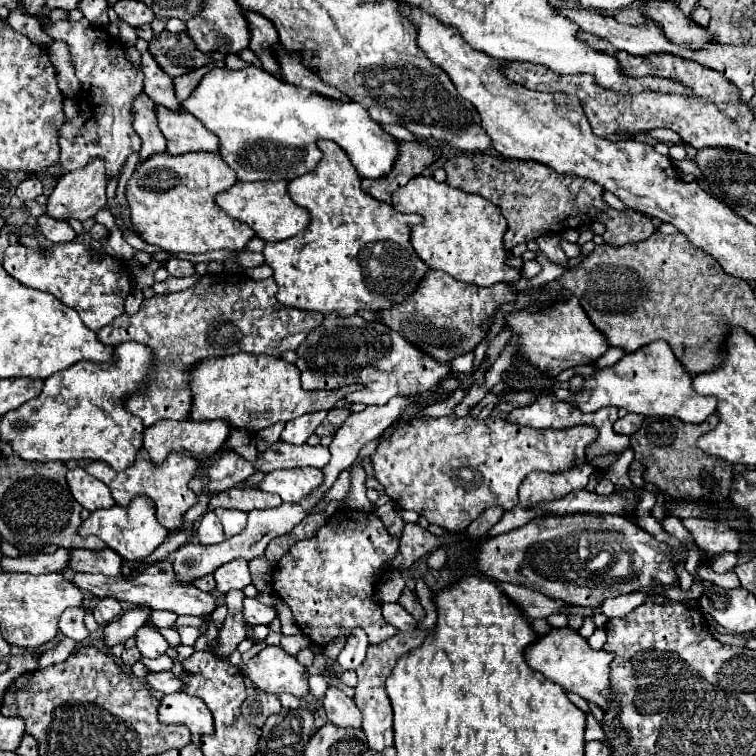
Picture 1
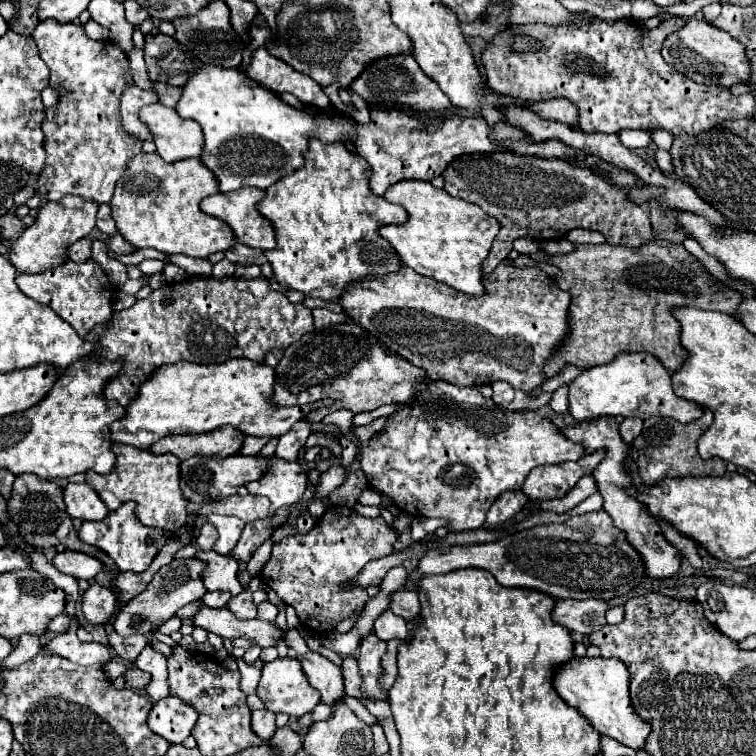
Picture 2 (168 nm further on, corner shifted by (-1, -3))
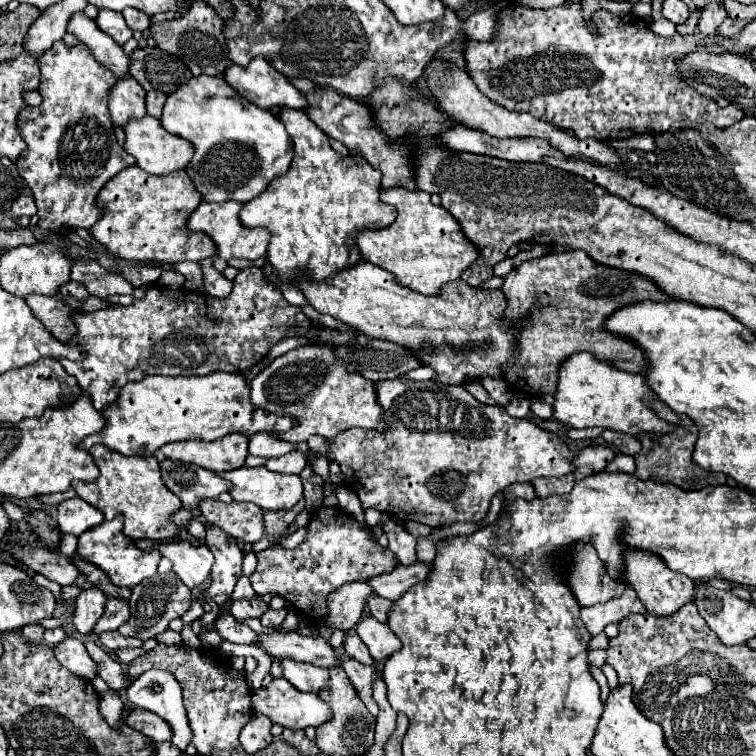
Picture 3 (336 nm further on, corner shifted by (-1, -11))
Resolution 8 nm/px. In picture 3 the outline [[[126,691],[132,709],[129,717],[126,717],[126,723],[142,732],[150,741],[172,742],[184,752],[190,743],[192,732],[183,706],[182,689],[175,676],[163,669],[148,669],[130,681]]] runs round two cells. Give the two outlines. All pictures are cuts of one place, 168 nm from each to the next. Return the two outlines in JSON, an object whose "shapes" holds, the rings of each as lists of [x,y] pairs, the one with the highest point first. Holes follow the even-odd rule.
{"shapes":[[[[148,669],[140,674],[138,678],[130,681],[126,691],[127,700],[129,700],[131,707],[144,708],[145,711],[155,712],[166,723],[169,723],[172,729],[172,744],[177,746],[181,752],[184,752],[190,743],[192,732],[183,706],[182,689],[175,676],[163,669]]],[[[131,707],[132,712],[126,717],[126,723],[134,730],[142,732],[152,742],[171,742],[172,729],[169,723],[158,714],[145,711],[144,708]]]]}

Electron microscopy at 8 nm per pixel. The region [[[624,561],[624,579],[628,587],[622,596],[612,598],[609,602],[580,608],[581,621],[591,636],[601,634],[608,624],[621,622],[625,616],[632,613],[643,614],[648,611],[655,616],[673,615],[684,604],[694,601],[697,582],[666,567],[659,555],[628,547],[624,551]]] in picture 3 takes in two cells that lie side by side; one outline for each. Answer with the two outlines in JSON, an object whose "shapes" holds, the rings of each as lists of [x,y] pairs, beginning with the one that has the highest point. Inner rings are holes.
{"shapes":[[[[628,547],[624,551],[624,561],[626,583],[635,589],[635,593],[645,604],[646,611],[651,614],[655,616],[673,615],[684,604],[694,601],[697,582],[666,567],[664,560],[659,555]]],[[[628,585],[622,596],[612,598],[609,602],[581,607],[580,618],[589,634],[597,636],[604,632],[608,624],[621,622],[627,615],[643,614],[645,611],[645,604],[637,596],[635,589]]]]}

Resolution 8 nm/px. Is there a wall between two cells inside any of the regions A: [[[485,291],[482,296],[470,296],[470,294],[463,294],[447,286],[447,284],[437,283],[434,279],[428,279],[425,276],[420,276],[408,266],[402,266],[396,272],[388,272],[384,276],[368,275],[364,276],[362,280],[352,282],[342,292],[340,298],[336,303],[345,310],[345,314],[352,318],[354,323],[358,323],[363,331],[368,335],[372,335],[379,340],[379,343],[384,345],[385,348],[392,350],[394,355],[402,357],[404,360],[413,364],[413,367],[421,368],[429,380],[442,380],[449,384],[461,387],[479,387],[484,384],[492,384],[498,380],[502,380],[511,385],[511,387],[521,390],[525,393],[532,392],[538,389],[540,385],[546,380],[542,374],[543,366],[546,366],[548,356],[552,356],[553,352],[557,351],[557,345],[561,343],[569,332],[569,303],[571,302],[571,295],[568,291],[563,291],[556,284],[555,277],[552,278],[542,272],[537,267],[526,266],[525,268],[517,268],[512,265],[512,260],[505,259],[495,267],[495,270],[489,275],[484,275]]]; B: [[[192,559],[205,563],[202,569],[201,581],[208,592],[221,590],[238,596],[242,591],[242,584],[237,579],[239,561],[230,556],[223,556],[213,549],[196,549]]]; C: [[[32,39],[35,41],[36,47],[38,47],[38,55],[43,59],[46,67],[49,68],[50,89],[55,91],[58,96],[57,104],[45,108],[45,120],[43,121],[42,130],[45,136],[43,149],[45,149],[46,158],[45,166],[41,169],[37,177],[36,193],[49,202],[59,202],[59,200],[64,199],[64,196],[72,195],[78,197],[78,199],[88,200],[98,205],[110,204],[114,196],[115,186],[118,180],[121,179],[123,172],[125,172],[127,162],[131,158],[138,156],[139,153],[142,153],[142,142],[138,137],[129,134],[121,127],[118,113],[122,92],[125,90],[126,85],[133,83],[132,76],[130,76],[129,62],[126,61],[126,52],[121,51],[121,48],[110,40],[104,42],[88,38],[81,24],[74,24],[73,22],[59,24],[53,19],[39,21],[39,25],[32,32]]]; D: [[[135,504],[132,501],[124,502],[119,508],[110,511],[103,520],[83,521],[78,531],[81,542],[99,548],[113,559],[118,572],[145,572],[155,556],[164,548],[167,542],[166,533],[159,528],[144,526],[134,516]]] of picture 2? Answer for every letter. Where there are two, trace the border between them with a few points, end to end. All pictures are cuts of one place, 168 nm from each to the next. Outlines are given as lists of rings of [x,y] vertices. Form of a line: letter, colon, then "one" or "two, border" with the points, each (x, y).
A: one
B: one
C: one
D: one

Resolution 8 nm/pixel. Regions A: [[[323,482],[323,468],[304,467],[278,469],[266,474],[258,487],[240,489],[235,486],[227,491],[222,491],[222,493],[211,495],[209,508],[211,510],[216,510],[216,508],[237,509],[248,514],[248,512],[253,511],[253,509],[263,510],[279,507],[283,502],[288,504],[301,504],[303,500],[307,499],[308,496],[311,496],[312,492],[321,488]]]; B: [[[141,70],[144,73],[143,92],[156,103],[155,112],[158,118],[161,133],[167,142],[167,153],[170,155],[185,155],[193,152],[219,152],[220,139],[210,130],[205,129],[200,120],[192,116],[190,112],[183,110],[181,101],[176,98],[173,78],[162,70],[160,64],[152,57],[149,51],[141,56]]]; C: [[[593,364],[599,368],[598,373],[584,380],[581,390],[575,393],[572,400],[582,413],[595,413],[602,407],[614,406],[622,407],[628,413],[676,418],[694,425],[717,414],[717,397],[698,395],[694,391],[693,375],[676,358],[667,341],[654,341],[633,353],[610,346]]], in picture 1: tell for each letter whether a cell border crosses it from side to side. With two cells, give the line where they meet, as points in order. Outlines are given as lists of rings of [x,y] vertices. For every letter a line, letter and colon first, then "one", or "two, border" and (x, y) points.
A: two, border (257, 487), (277, 494), (283, 501)
B: two, border (156, 105), (161, 104), (173, 110), (182, 110)
C: two, border (626, 351), (614, 364), (599, 368)

